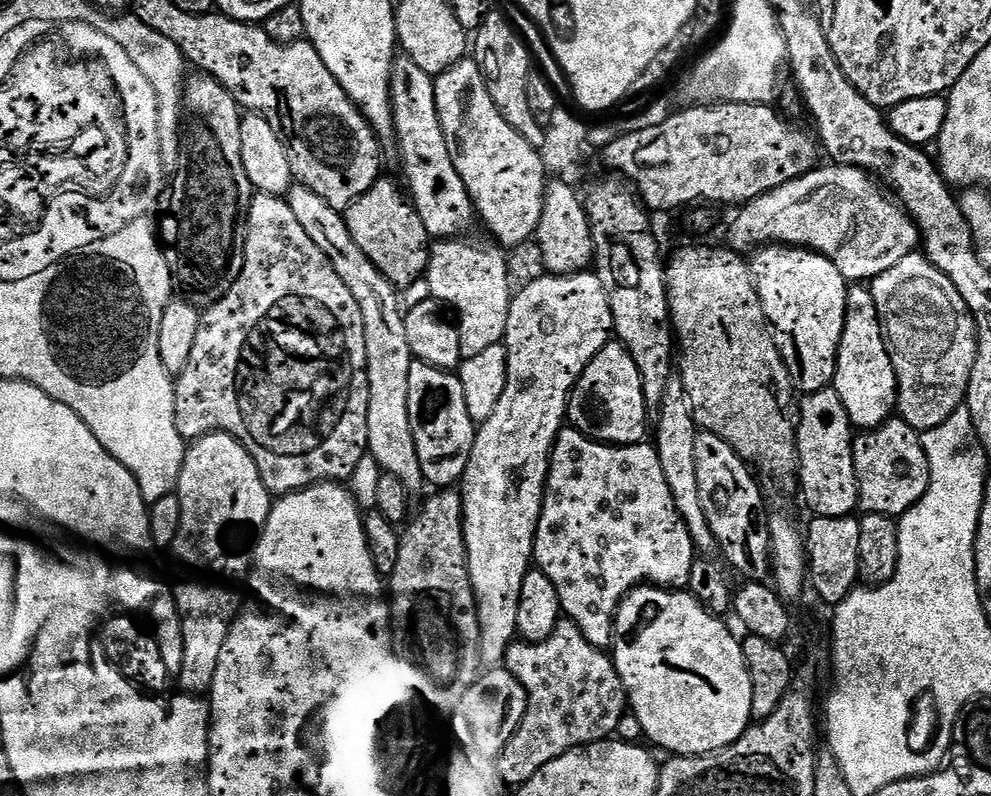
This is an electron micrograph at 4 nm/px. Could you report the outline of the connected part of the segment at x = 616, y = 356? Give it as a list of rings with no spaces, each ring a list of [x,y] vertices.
[[[613,338],[594,354],[586,370],[576,379],[568,400],[567,423],[601,444],[619,446],[641,443],[647,432],[649,435],[648,415],[650,409],[642,390],[642,374],[638,374],[638,366],[626,345]]]

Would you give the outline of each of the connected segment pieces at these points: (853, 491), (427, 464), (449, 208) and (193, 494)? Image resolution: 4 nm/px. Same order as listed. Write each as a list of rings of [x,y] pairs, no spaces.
[[[829,386],[807,393],[798,404],[796,425],[796,454],[800,458],[798,488],[804,491],[804,504],[813,517],[842,518],[859,509],[858,478],[854,470],[852,442],[854,429],[838,398],[835,388]]]
[[[413,359],[410,366],[410,426],[414,430],[414,446],[418,450],[418,462],[429,485],[448,490],[455,482],[463,481],[464,471],[470,462],[470,450],[474,450],[478,425],[466,410],[466,394],[462,394],[462,382],[455,371],[447,372],[438,366]]]
[[[397,55],[392,64],[392,110],[396,117],[395,139],[400,139],[403,151],[404,168],[408,171],[406,191],[413,205],[418,210],[418,216],[426,226],[429,237],[432,238],[460,238],[472,223],[477,223],[476,207],[466,190],[466,182],[462,182],[462,174],[454,170],[454,162],[450,158],[450,150],[446,146],[446,134],[442,134],[442,122],[438,118],[436,105],[436,81],[418,62],[408,56]]]
[[[209,432],[187,445],[178,495],[182,502],[182,526],[178,526],[178,538],[174,538],[170,549],[170,555],[176,559],[176,585],[172,588],[172,596],[180,611],[178,619],[184,643],[178,684],[189,694],[208,694],[212,691],[214,670],[218,670],[218,658],[228,630],[238,615],[236,596],[232,592],[242,588],[242,582],[250,575],[254,563],[250,549],[268,520],[274,500],[266,490],[254,458],[229,432]]]

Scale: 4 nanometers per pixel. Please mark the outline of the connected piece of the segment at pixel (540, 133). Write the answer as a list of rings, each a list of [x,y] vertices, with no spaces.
[[[499,10],[489,12],[488,17],[474,32],[474,59],[486,78],[486,90],[490,90],[490,98],[494,98],[494,106],[530,142],[530,146],[541,149],[546,142],[545,127],[538,124],[534,112],[530,110],[529,95],[526,94],[527,78],[534,69],[534,63],[528,57],[528,48],[516,28]]]

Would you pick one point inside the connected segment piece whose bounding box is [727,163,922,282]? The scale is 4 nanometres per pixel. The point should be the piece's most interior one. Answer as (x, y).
(840, 211)

